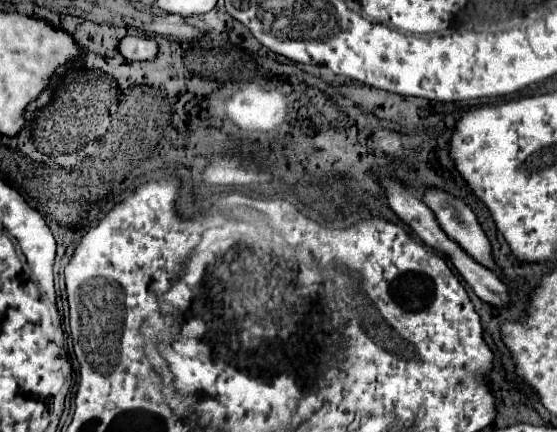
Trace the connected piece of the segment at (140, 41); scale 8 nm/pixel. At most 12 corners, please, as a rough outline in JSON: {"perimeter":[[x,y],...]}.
{"perimeter":[[125,35],[119,53],[129,61],[155,59],[157,43],[151,37]]}

